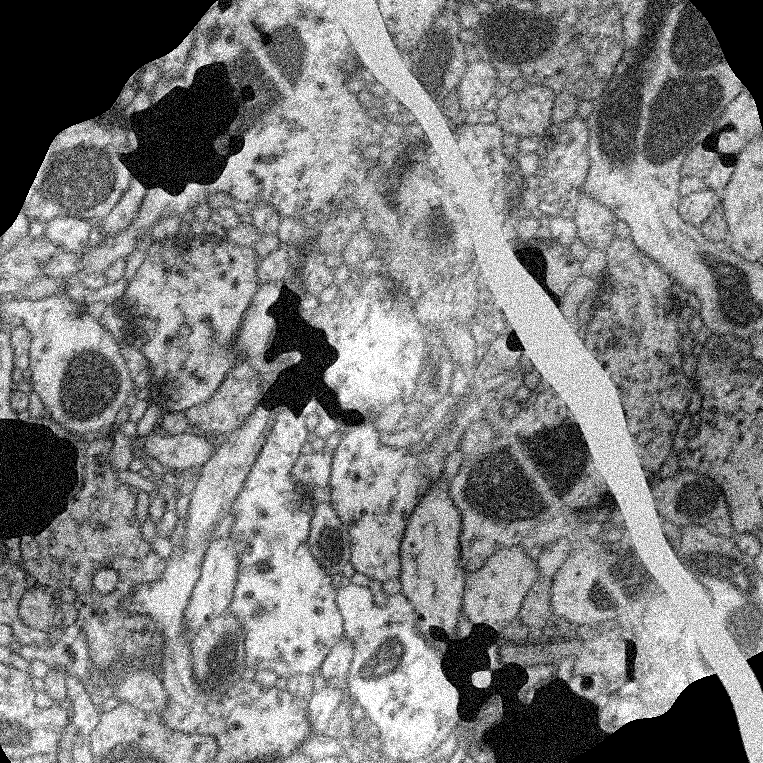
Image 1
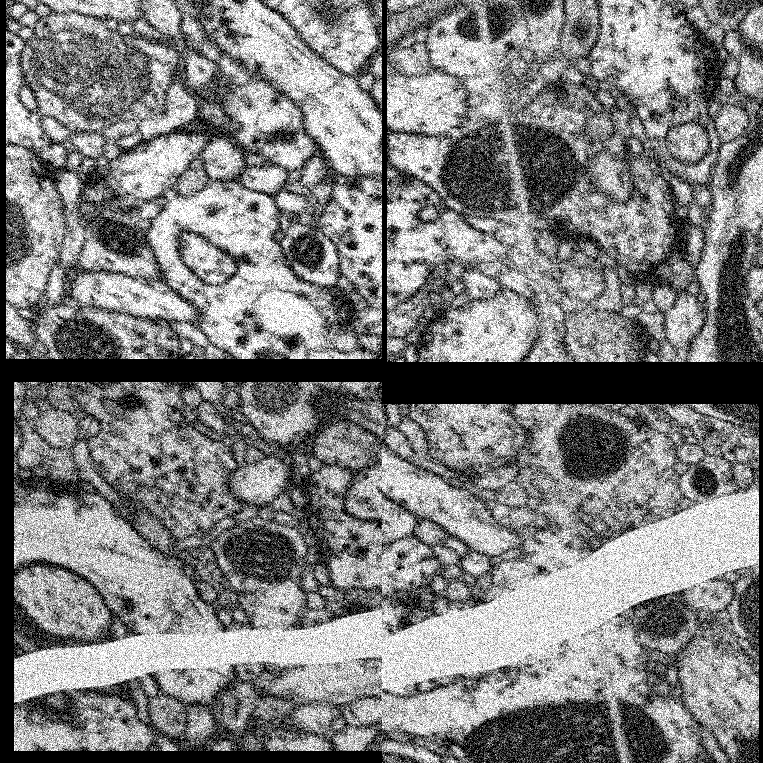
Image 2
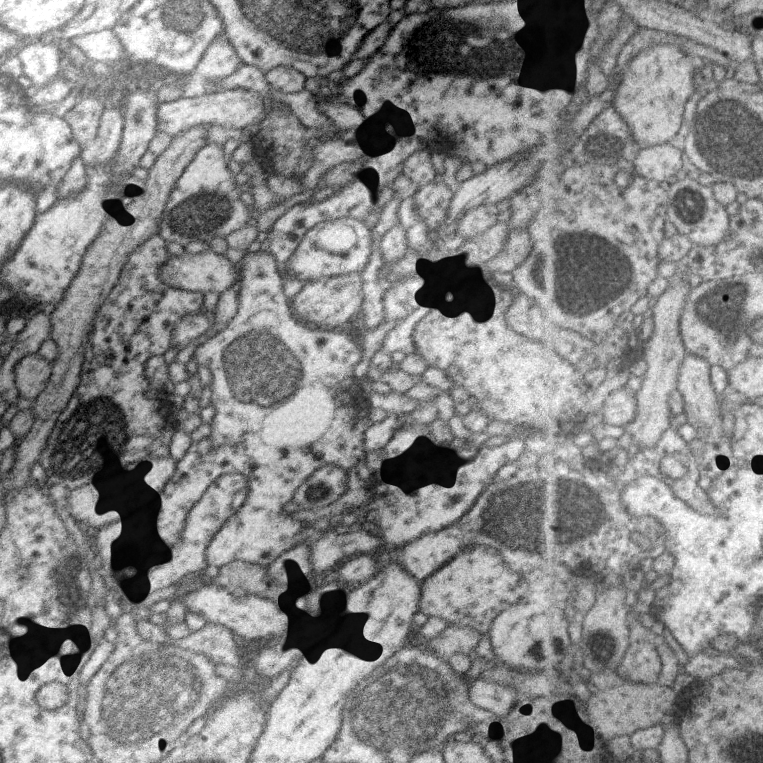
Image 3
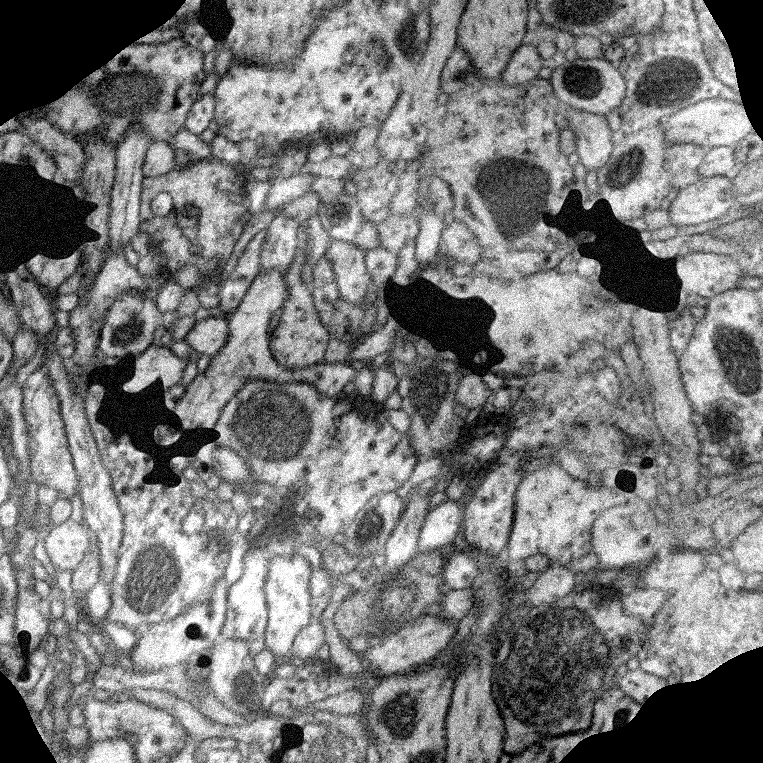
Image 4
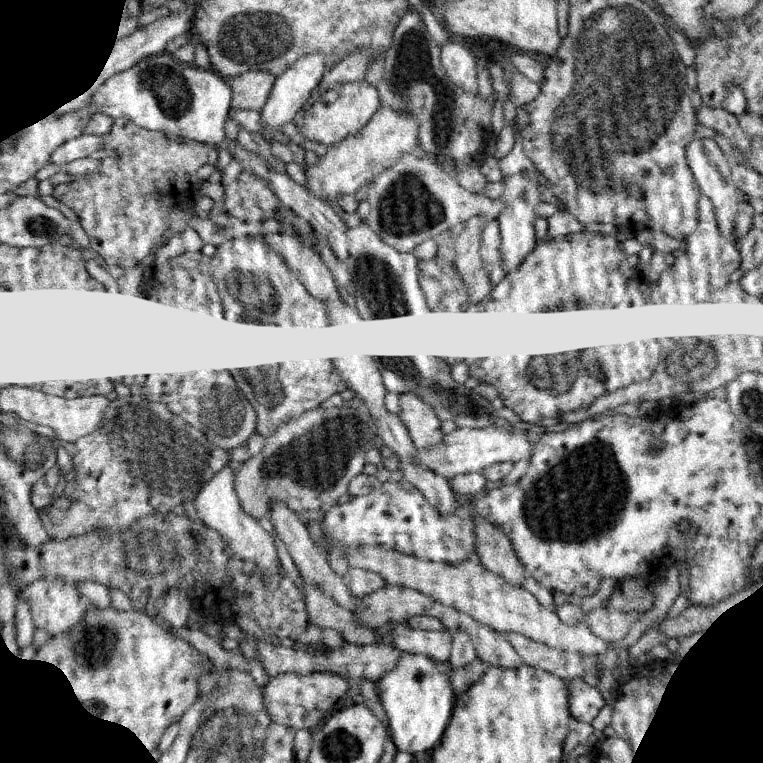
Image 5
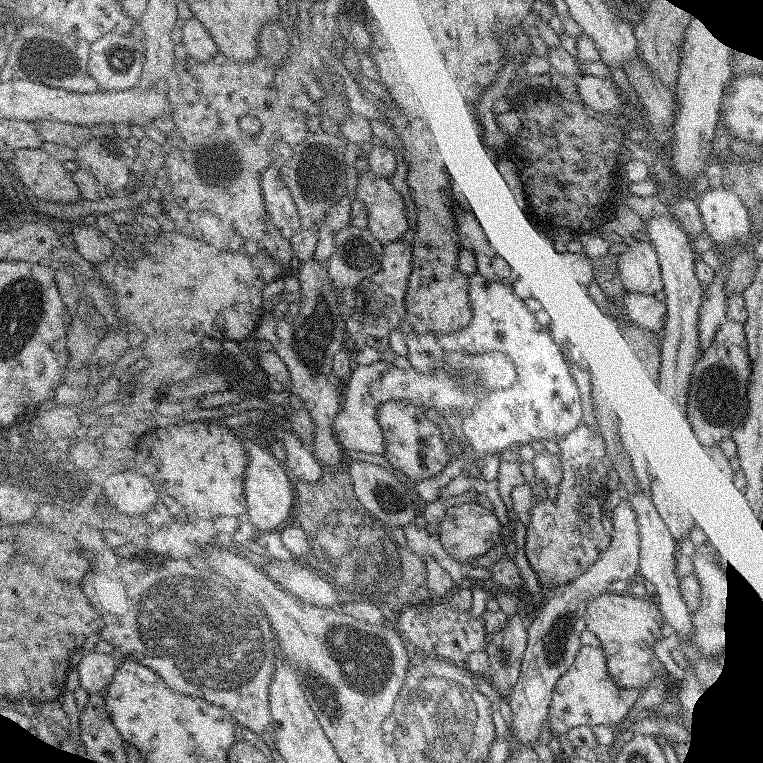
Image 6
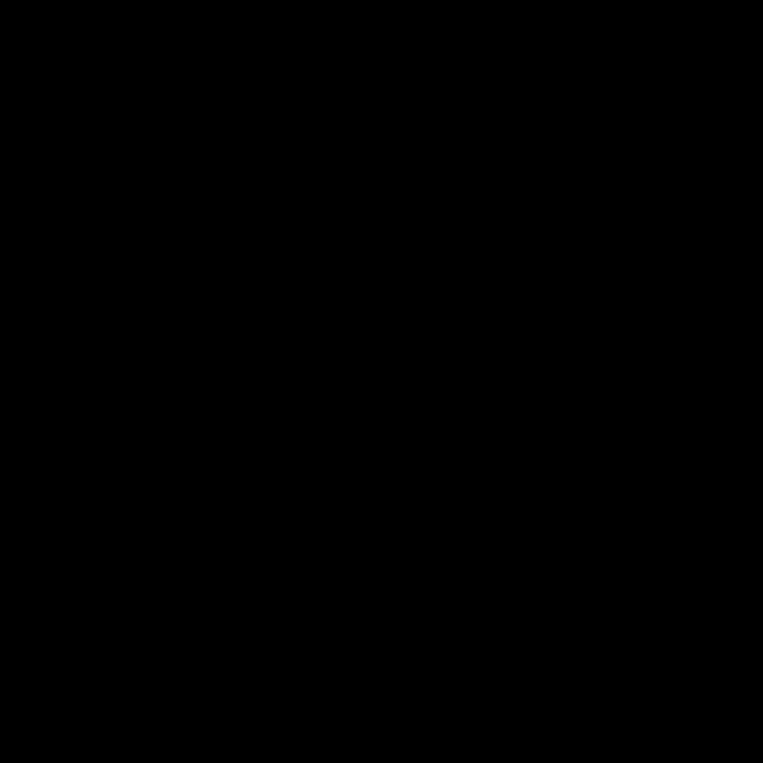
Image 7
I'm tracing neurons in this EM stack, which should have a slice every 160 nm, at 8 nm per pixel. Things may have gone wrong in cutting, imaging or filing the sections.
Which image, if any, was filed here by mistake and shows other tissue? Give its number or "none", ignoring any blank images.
5

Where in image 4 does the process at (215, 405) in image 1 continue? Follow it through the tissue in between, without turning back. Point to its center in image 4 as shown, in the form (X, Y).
(300, 341)

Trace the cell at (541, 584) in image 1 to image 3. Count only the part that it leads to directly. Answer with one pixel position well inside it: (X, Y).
(456, 640)

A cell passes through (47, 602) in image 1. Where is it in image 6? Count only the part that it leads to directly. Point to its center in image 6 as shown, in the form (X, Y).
(673, 504)

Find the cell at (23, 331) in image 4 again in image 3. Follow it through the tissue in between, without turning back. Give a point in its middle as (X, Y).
(102, 149)

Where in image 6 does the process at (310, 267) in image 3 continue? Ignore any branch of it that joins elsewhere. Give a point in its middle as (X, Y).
(544, 403)

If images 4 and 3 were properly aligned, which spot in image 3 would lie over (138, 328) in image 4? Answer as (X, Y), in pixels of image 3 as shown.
(192, 220)

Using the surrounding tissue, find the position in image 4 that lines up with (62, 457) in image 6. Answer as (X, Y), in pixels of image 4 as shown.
(678, 487)

